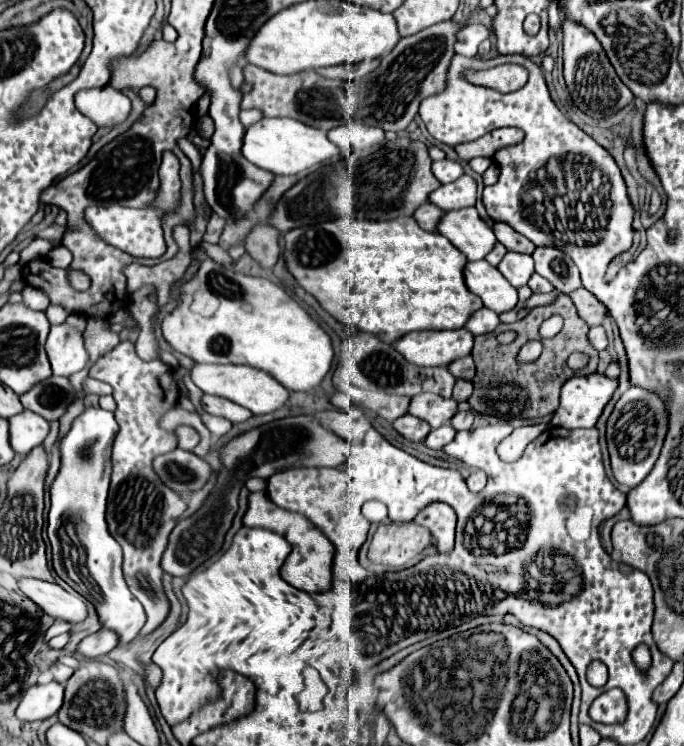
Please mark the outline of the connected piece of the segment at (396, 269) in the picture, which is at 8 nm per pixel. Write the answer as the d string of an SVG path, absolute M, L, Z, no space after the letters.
M411 216L393 220L359 220L337 218L315 226L293 228L285 236L283 260L297 284L317 298L323 310L347 326L357 326L363 332L379 336L393 344L413 330L453 330L463 328L473 310L483 302L465 286L463 266L467 258L439 232L421 230Z

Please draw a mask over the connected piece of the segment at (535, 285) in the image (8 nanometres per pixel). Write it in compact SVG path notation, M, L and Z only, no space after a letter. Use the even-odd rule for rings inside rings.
M537 272L529 278L529 288L535 292L535 294L545 294L545 292L551 292L551 284L547 284L547 280L543 280L543 276L539 276Z

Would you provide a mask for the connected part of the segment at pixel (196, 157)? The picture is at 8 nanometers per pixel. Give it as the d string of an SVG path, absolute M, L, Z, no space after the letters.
M187 138L179 139L178 145L184 154L190 159L194 172L197 172L202 162L201 151Z

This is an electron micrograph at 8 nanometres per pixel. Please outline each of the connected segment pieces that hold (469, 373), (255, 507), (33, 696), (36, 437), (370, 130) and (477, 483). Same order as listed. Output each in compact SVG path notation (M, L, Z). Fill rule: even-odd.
M471 356L457 358L457 360L453 360L447 368L449 368L449 372L451 372L455 378L473 380L473 376L475 376L475 364L473 364L473 358L471 358Z
M253 492L251 494L251 528L265 528L265 530L273 530L277 534L281 534L289 544L291 544L291 554L295 554L297 558L303 558L303 564L297 566L283 566L281 568L281 576L285 582L289 582L291 586L303 590L303 592L325 592L331 588L331 564L333 564L333 556L335 556L335 548L333 544L321 534L321 530L311 524L305 516L301 514L293 514L289 510L283 510L279 506L275 506L265 492Z
M49 682L45 686L31 686L23 696L15 710L15 716L23 722L37 722L45 720L63 704L63 686L57 682Z
M31 410L9 418L9 440L17 454L27 456L49 434L49 422Z
M349 122L327 132L327 138L335 142L339 148L371 148L375 144L383 144L383 130L375 126L365 126L361 122Z
M473 470L471 476L467 478L467 486L471 492L481 492L485 488L485 482L487 482L487 476L479 470Z

